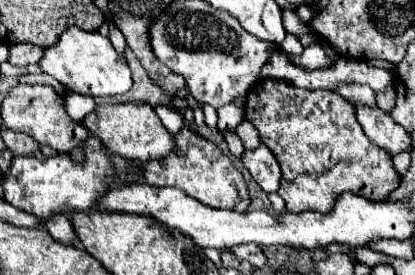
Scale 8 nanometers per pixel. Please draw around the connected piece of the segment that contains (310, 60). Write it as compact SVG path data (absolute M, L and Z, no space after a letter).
M319 44L307 46L305 52L303 52L303 56L293 58L293 62L299 64L299 66L303 66L303 68L311 68L311 70L313 68L327 68L327 66L333 64L333 60L327 58L327 54L323 52L323 48Z

